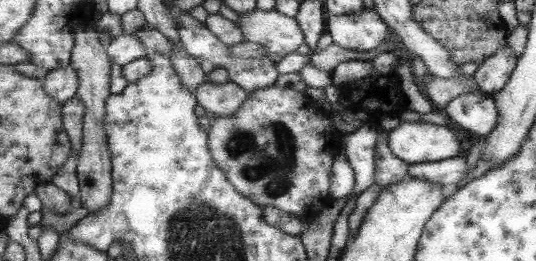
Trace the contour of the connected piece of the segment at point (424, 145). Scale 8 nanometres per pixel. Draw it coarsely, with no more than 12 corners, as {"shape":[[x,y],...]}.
{"shape":[[401,120],[388,146],[408,165],[462,154],[452,127]]}

